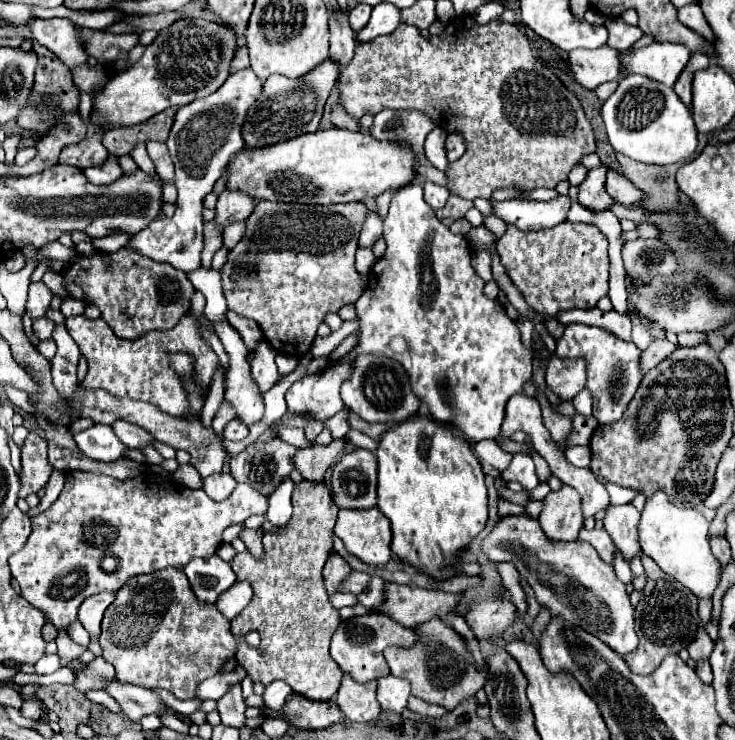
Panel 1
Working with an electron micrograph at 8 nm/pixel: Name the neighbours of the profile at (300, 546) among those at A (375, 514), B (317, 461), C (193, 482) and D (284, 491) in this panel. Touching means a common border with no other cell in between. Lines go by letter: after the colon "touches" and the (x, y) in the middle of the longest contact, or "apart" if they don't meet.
A: touches (335, 521)
B: touches (313, 481)
C: apart
D: touches (291, 508)

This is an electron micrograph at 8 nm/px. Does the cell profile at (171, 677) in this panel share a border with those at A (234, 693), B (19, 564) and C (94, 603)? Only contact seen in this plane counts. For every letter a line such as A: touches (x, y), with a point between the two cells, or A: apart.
A: apart
B: touches (149, 573)
C: touches (104, 614)

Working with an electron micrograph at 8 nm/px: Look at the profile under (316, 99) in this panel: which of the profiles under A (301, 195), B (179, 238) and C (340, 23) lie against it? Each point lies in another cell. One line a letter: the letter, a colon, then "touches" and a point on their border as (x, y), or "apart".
A: touches (282, 141)
B: touches (246, 114)
C: touches (334, 64)

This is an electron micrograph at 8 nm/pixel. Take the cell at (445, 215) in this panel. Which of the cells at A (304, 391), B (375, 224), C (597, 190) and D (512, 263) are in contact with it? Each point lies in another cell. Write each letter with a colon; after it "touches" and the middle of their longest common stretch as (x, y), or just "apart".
A: touches (440, 220)
B: apart
C: apart
D: apart

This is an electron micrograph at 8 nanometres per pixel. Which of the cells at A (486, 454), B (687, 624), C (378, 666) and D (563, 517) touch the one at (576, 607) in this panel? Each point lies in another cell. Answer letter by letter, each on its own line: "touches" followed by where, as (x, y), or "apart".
A: apart
B: touches (635, 632)
C: apart
D: touches (552, 538)

